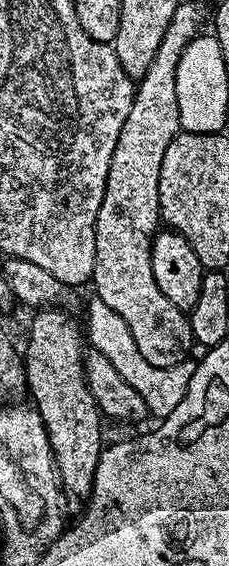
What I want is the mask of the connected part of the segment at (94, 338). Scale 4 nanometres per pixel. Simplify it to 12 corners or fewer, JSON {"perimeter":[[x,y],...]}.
{"perimeter":[[89,298],[86,338],[118,376],[141,392],[160,390],[168,418],[190,388],[196,362],[150,364],[126,320]]}

